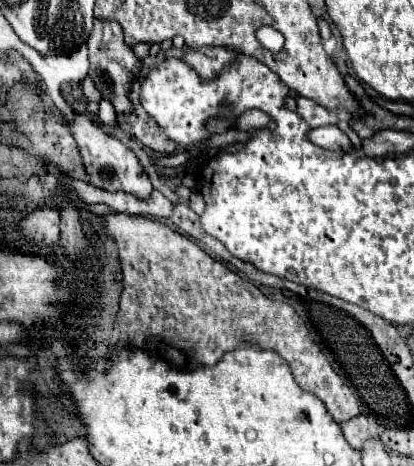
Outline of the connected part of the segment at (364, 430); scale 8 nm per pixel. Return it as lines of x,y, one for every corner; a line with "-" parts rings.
359,415
359,417
351,419
351,421
341,423
341,429
343,429
345,439
351,441
351,447
353,447
353,449
361,449
363,441
371,437
369,425
367,425
367,417
365,417
365,415

